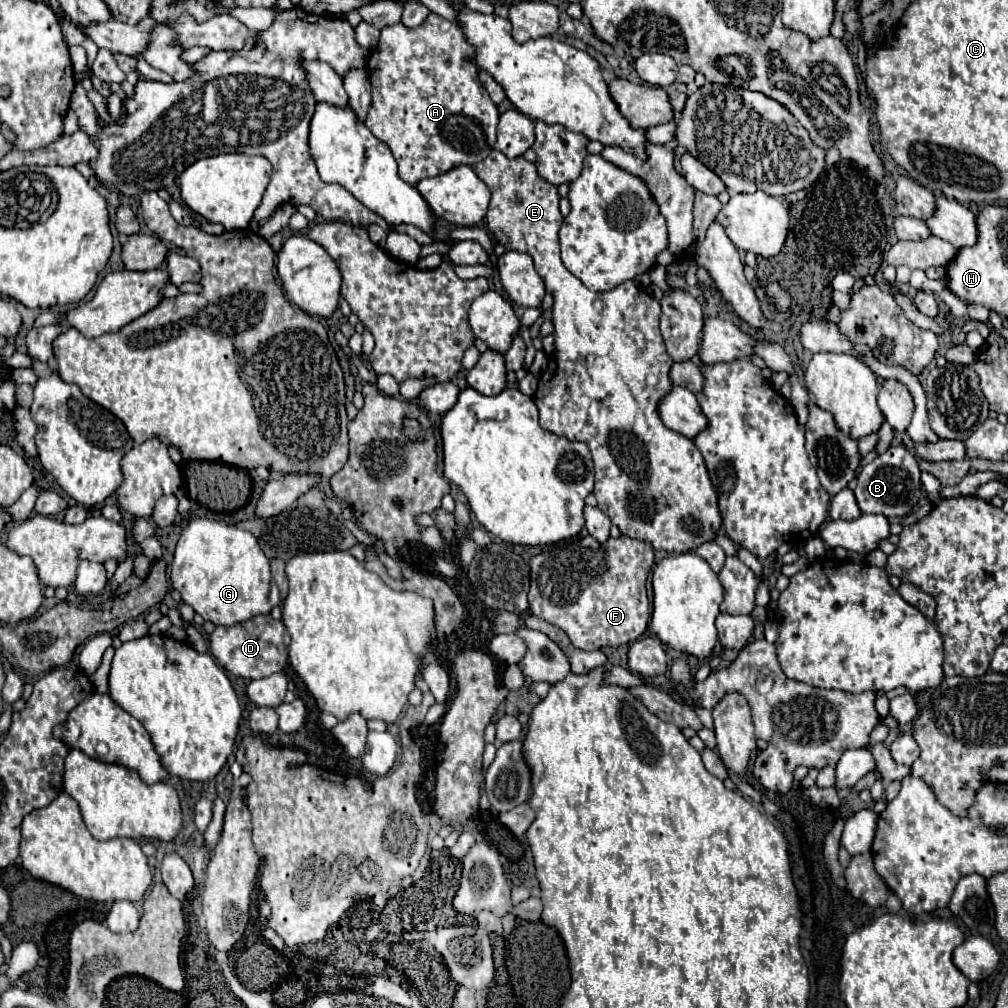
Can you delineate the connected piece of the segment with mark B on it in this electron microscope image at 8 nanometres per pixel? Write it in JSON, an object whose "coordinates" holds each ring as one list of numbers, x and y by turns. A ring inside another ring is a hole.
{"coordinates":[[890,446,884,454,866,464,852,484,856,502,864,514,882,514,888,518,910,514,920,498,920,468,916,458,904,446]]}

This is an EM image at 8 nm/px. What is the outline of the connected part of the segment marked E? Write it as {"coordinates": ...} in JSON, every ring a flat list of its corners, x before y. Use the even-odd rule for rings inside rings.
{"coordinates":[[492,150,486,160,474,166,474,172,492,192,486,214,488,232,506,250,530,254,536,272,546,284,546,292,554,298,554,354,550,356,544,384,538,386,534,394,540,426,552,434,588,444,596,468,594,496,598,508,610,516,612,524,616,524,624,536,650,542,654,550,666,552,692,552,704,542,714,542,722,528,722,512,718,510,718,496,708,478,704,458,690,438,666,428,656,412,658,400,672,388,668,370,674,362,664,348,658,328,658,300,648,292,644,294,632,280,608,292,590,292,564,268,558,242,558,230,562,226,562,214,558,210,560,196,554,184,548,184,538,176,532,162,522,156,510,160,500,150]]}

